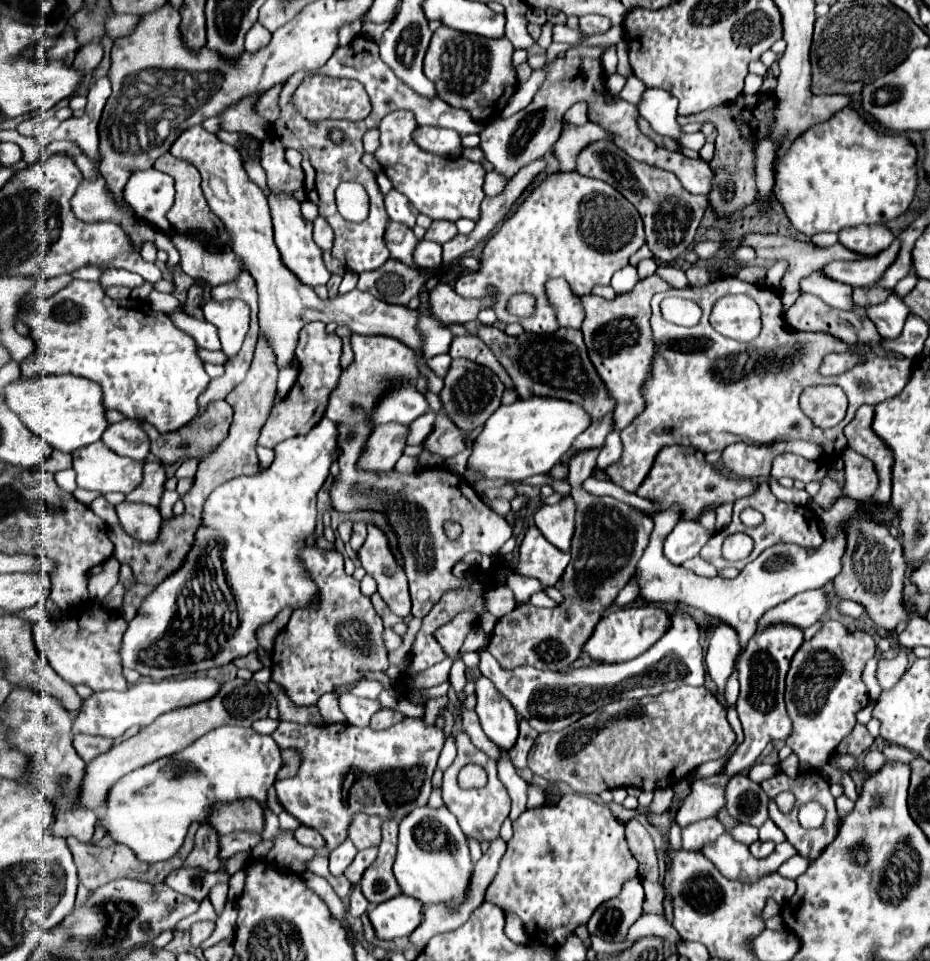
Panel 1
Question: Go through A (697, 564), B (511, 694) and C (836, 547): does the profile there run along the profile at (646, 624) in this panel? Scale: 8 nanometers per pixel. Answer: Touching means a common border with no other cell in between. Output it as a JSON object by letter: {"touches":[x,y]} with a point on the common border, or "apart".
{"A":"apart","B":{"touches":[640,653]},"C":{"touches":[650,604]}}

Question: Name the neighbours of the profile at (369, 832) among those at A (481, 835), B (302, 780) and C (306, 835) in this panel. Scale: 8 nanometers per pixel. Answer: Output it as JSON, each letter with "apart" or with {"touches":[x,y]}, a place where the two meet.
{"A":"apart","B":{"touches":[365,813]},"C":"apart"}

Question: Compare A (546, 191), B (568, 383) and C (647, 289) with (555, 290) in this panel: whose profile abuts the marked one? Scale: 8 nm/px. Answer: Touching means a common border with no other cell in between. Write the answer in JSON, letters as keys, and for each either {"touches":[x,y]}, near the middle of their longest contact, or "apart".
{"A":{"touches":[550,303]},"B":{"touches":[569,327]},"C":{"touches":[583,312]}}

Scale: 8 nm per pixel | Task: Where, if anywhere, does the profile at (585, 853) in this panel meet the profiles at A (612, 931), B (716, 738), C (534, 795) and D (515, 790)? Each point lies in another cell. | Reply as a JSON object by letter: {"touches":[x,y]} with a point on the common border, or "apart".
{"A":{"touches":[611,898]},"B":{"touches":[581,794]},"C":{"touches":[536,807]},"D":{"touches":[519,814]}}

